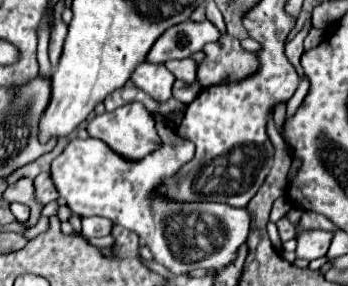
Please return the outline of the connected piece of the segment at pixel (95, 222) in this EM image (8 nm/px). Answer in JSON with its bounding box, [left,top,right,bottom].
[83,217,113,237]

